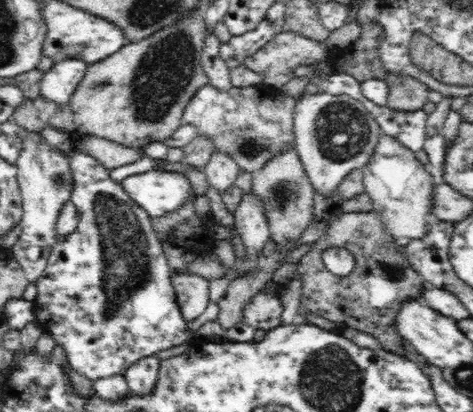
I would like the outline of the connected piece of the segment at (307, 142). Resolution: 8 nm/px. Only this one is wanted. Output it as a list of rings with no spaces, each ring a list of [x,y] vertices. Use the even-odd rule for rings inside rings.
[[[330,92],[297,99],[293,107],[294,148],[307,171],[315,192],[337,193],[341,182],[354,169],[361,169],[379,142],[380,128],[374,114],[357,99]]]

